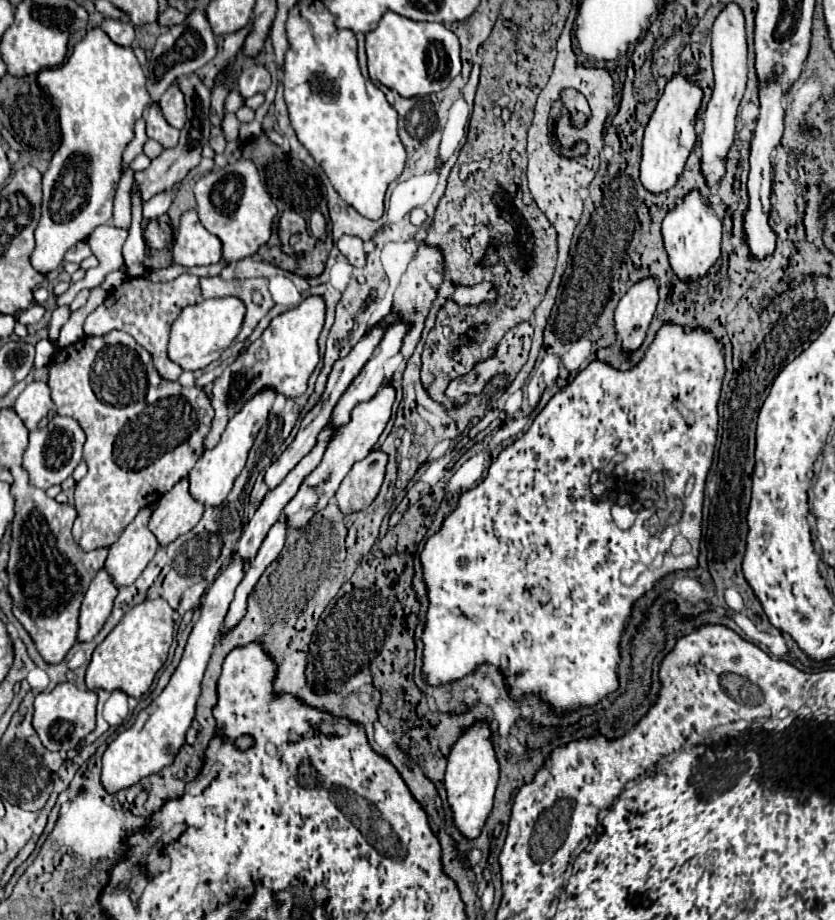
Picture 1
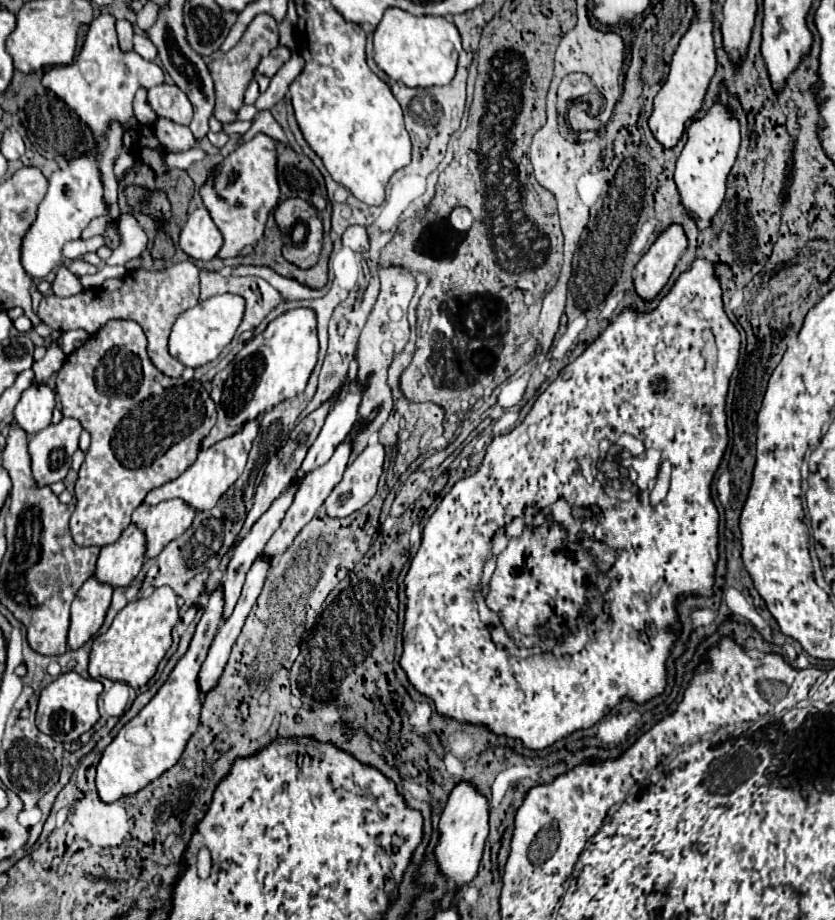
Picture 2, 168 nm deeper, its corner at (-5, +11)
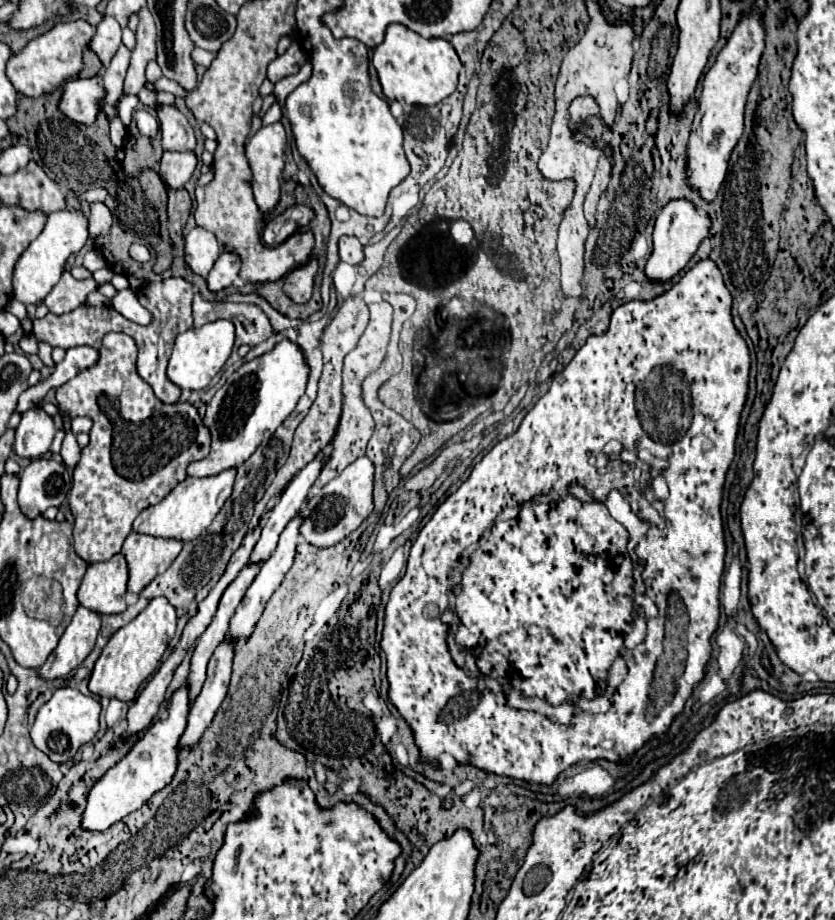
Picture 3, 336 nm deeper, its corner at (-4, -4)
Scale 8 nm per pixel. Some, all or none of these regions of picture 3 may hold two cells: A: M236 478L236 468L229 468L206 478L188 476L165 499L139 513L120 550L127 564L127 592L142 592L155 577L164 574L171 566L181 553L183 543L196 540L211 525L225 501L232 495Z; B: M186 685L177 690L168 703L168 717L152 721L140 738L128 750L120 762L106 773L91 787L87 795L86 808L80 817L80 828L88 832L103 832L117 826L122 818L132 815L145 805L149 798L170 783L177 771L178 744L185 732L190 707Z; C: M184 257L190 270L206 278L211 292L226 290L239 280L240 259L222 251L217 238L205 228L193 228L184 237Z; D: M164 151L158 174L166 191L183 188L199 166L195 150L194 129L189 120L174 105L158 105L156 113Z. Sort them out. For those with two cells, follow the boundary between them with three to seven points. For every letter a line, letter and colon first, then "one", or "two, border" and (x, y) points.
A: two, border (132, 531), (155, 537), (174, 538), (182, 543)
B: one
C: two, border (221, 250), (214, 264), (206, 277)
D: two, border (164, 151), (178, 151), (192, 151)

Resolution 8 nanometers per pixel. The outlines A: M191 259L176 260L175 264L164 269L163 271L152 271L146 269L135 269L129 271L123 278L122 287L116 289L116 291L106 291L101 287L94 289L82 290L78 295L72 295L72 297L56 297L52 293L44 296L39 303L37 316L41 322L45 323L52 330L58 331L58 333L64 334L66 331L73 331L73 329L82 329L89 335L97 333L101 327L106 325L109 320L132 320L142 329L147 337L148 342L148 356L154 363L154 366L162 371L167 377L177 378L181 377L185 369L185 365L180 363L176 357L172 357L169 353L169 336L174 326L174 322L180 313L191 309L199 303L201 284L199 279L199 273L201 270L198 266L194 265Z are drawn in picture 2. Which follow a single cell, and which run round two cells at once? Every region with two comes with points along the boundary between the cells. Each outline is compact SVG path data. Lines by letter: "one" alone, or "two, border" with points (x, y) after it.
A: one

